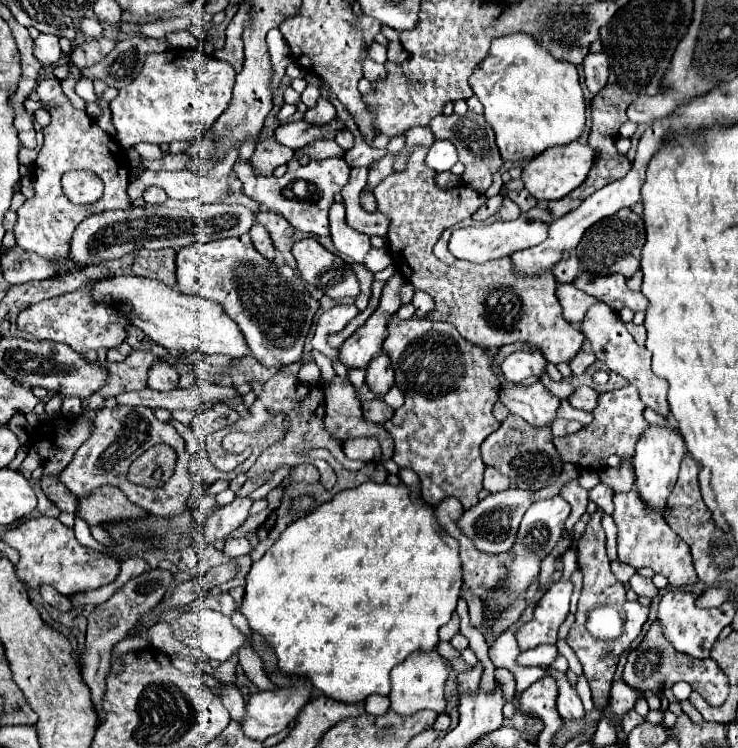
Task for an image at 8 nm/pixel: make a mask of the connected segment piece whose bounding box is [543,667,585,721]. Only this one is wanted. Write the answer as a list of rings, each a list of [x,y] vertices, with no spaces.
[[[543,667],[547,669],[547,673],[551,677],[557,679],[557,685],[559,685],[559,699],[557,699],[557,709],[561,713],[561,717],[565,721],[577,721],[577,719],[583,719],[585,717],[585,709],[581,705],[581,699],[577,695],[577,691],[569,685],[567,681],[567,675],[565,673],[559,673],[551,667]]]

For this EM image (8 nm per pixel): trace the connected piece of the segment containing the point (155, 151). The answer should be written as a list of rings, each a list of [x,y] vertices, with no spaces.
[[[139,143],[135,145],[135,149],[141,153],[143,159],[153,161],[162,158],[163,153],[158,145],[151,143]]]

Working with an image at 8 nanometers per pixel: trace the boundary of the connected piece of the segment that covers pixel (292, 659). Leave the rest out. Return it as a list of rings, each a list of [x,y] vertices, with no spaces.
[[[363,483],[355,489],[345,489],[337,493],[331,501],[319,505],[305,517],[295,519],[283,533],[281,537],[271,545],[271,549],[251,565],[251,571],[247,573],[247,587],[245,587],[245,597],[241,605],[241,613],[247,617],[249,627],[255,629],[265,637],[267,643],[273,645],[277,657],[279,657],[279,669],[291,675],[303,675],[309,677],[313,687],[323,691],[327,697],[343,701],[343,703],[359,703],[365,701],[369,695],[379,693],[379,695],[389,695],[391,689],[391,669],[399,663],[403,663],[413,651],[431,651],[439,643],[439,627],[445,625],[457,605],[457,599],[461,595],[463,587],[463,565],[459,559],[459,543],[447,535],[437,517],[435,517],[435,507],[427,505],[421,497],[413,497],[411,489],[401,483],[397,487],[389,483]]]

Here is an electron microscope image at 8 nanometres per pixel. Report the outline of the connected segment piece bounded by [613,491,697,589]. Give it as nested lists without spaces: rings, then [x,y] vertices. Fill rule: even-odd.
[[[627,491],[627,493],[615,493],[615,523],[619,529],[619,561],[641,569],[651,567],[655,573],[663,573],[669,579],[669,585],[675,589],[685,589],[697,583],[697,573],[691,565],[691,551],[687,549],[687,543],[677,537],[675,531],[669,529],[669,525],[663,521],[663,515],[649,509],[647,503],[641,499],[639,493]]]

